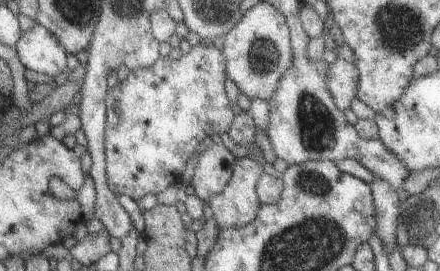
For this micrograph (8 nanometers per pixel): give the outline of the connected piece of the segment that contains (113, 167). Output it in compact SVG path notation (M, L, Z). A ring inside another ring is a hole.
M204 43L196 44L182 54L179 59L173 59L169 56L159 56L150 66L130 70L126 79L116 82L116 85L108 87L105 91L105 124L104 124L104 157L105 157L105 175L106 183L110 191L116 195L128 195L130 199L136 201L146 194L156 195L160 191L164 191L166 187L178 182L180 173L184 169L186 160L195 152L195 148L202 143L206 137L214 133L222 136L222 133L228 131L230 121L234 119L234 113L230 107L230 101L226 97L223 89L225 77L225 61L222 52L213 45L204 45Z

